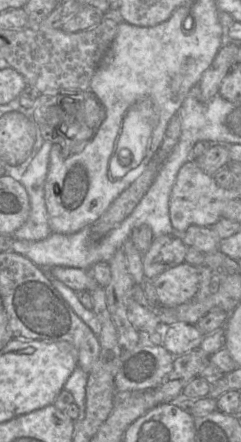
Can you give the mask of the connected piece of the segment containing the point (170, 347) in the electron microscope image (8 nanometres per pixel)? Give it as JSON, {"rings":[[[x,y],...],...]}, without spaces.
{"rings":[[[178,323],[164,327],[163,347],[173,356],[181,356],[200,348],[203,338],[196,325]]]}

